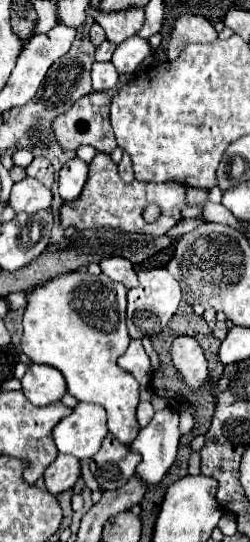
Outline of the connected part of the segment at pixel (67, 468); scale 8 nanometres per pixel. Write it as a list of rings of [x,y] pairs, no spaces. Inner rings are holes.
[[[59,454],[55,458],[55,462],[45,470],[43,480],[47,484],[47,490],[57,496],[57,494],[73,488],[73,484],[77,482],[79,476],[81,476],[79,458],[73,458],[71,454]]]

